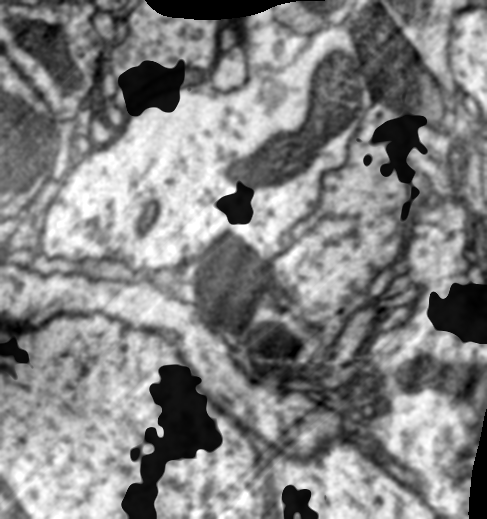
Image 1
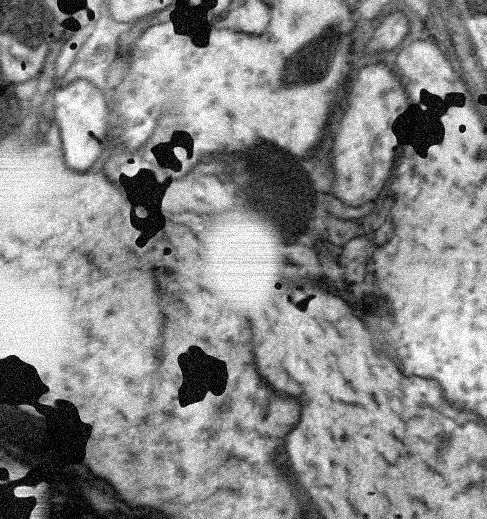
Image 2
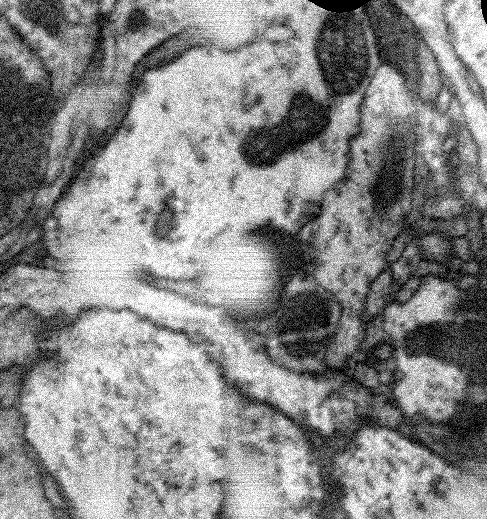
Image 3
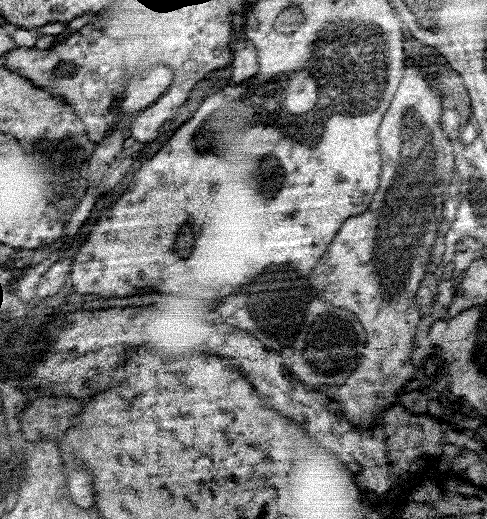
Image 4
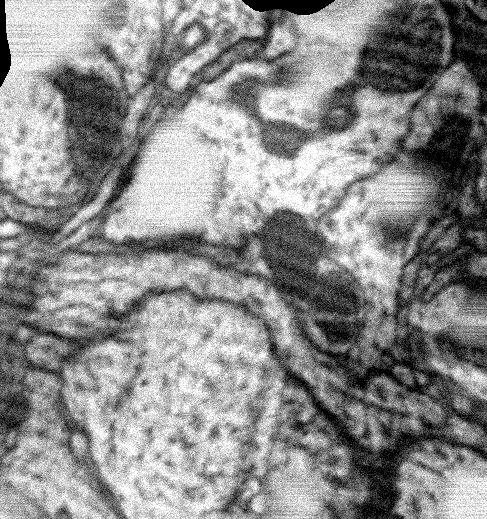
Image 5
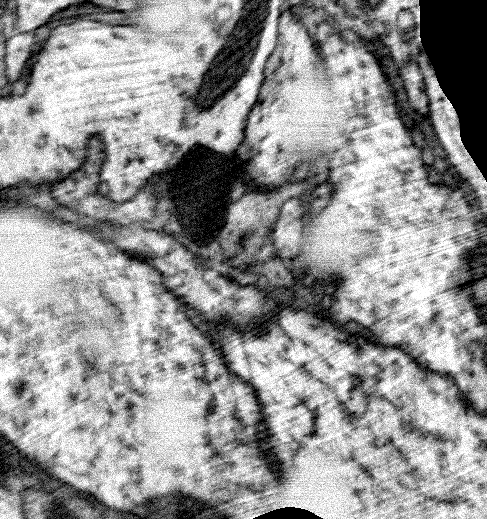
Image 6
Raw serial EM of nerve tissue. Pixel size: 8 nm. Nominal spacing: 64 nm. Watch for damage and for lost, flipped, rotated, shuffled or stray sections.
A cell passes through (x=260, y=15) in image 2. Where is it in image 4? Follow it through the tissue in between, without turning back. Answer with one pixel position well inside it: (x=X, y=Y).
(x=245, y=57)

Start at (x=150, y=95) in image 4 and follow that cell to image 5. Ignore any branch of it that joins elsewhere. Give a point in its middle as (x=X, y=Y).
(x=196, y=34)

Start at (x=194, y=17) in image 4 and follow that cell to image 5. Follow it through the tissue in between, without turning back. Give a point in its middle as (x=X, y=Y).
(x=230, y=0)

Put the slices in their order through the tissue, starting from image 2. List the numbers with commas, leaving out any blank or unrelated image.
2, 6, 1, 3, 5, 4

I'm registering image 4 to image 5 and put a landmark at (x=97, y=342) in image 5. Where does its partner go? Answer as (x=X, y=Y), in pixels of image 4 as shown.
(x=80, y=400)

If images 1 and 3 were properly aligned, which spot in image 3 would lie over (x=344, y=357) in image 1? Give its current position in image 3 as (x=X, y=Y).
(x=360, y=325)

